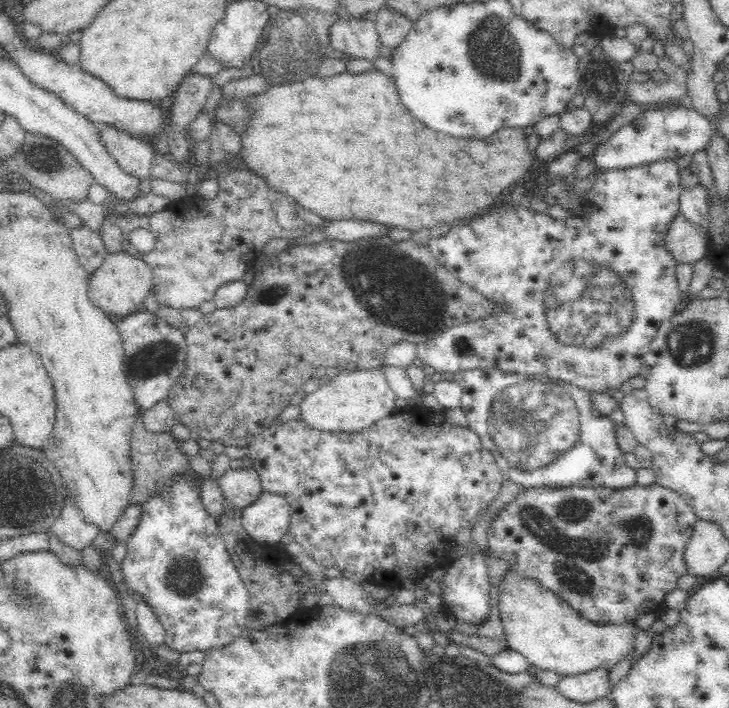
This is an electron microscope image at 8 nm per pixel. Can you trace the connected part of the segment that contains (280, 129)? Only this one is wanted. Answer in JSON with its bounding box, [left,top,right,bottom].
[240,67,536,232]

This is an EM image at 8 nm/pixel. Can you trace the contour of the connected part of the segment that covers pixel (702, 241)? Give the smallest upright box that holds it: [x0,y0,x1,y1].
[665,212,708,264]

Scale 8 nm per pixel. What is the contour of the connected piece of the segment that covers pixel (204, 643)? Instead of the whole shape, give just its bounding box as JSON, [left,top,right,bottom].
[115,477,249,652]

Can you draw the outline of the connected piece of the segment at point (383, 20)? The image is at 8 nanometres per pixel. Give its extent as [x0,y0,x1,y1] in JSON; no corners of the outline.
[372,3,413,48]

